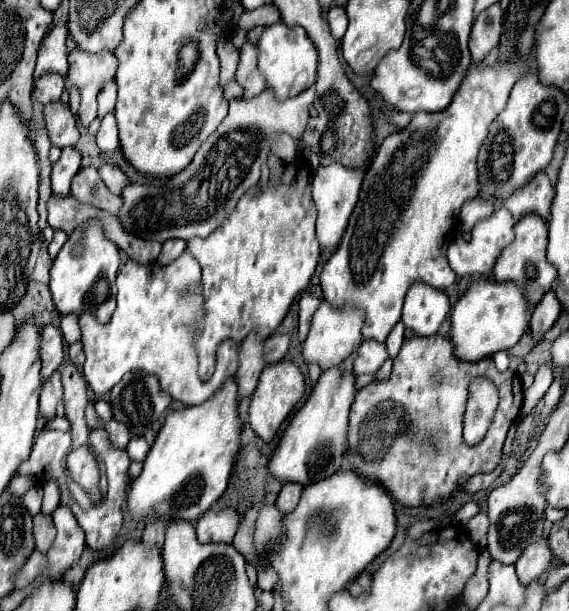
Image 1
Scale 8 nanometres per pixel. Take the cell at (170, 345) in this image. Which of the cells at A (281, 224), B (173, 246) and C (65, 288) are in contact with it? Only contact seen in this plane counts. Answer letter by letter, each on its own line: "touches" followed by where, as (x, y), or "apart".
A: touches (216, 357)
B: touches (173, 260)
C: touches (115, 304)

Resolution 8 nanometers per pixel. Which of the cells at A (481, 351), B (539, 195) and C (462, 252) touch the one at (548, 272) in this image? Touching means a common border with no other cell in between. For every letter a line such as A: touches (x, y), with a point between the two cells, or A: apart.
A: touches (516, 286)
B: touches (532, 213)
C: touches (504, 247)

